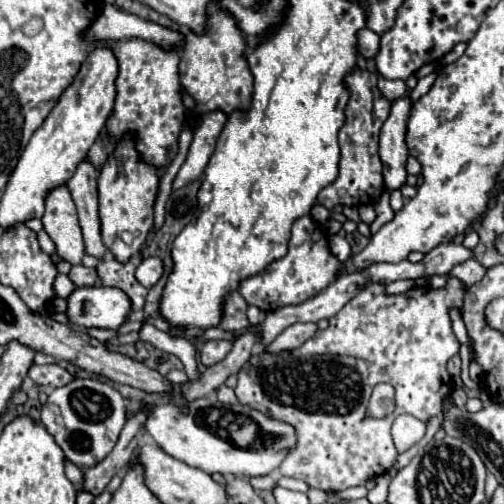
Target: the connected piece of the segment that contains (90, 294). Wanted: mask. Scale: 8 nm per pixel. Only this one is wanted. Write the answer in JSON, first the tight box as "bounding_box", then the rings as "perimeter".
{"bounding_box":[66,286,130,328],"perimeter":[[[108,286],[74,288],[66,298],[68,322],[78,328],[118,328],[130,312],[130,298]]]}

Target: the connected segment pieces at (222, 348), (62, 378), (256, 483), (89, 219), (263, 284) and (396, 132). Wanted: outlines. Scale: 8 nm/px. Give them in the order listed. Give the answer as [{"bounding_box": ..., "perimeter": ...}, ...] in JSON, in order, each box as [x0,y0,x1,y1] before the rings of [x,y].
[{"bounding_box":[200,340,232,366],"perimeter":[[[208,340],[204,344],[204,348],[200,350],[200,360],[206,366],[218,364],[220,360],[224,360],[224,356],[232,350],[232,342],[230,340]]]},{"bounding_box":[28,364,72,388],"perimeter":[[[32,364],[28,376],[44,388],[60,388],[72,382],[72,374],[62,364]]]},{"bounding_box":[248,476,276,490],"perimeter":[[[256,476],[256,478],[248,478],[248,482],[256,488],[256,490],[272,490],[276,486],[274,476]]]},{"bounding_box":[68,160,106,258],"perimeter":[[[86,160],[78,166],[76,174],[68,180],[68,190],[78,208],[80,226],[84,232],[86,252],[94,258],[106,256],[106,246],[100,236],[100,218],[98,218],[98,188],[96,188],[98,172]]]},{"bounding_box":[238,216,340,312],"perimeter":[[[310,216],[298,218],[292,226],[292,238],[288,244],[288,254],[276,262],[272,262],[266,270],[262,270],[256,276],[250,276],[240,282],[238,292],[244,296],[244,300],[252,306],[258,306],[264,312],[272,312],[282,306],[290,304],[302,304],[304,300],[316,296],[322,292],[328,284],[332,284],[340,270],[340,260],[334,258],[328,250],[328,238],[318,222],[314,222]]]},{"bounding_box":[380,96,412,190],"perimeter":[[[410,96],[396,98],[388,120],[380,130],[380,158],[384,164],[384,182],[386,188],[398,190],[406,182],[406,122],[410,116],[412,100]]]}]

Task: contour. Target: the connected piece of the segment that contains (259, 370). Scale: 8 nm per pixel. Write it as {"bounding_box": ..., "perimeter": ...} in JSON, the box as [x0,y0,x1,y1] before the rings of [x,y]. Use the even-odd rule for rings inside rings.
{"bounding_box":[236,276,464,490],"perimeter":[[[446,276],[446,286],[440,290],[414,286],[406,294],[396,296],[388,296],[384,284],[370,284],[328,320],[330,324],[326,330],[318,330],[298,350],[254,354],[238,374],[236,396],[240,404],[256,408],[296,430],[296,448],[288,452],[278,472],[304,480],[310,488],[346,490],[350,486],[364,486],[370,478],[388,472],[392,466],[404,468],[442,426],[442,400],[452,392],[452,376],[446,370],[446,362],[460,350],[460,342],[452,330],[450,308],[462,310],[464,292],[464,282],[454,276]],[[378,382],[394,386],[396,410],[384,418],[370,418],[366,416],[366,408],[372,388]],[[400,414],[416,416],[426,424],[426,436],[404,454],[396,452],[390,436],[390,426]]]}

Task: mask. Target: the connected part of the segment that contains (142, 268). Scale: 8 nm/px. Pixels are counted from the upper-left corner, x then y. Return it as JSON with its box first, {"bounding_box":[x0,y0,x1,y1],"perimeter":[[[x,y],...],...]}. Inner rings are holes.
{"bounding_box":[136,258,162,288],"perimeter":[[[146,258],[136,268],[136,280],[146,288],[154,286],[160,280],[160,276],[162,276],[162,260],[160,258]]]}

